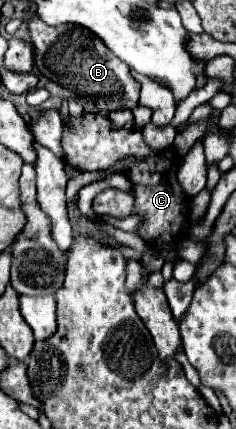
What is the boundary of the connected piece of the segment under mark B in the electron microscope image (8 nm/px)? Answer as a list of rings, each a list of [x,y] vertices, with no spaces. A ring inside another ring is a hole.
[[[33,16],[27,26],[31,34],[31,44],[35,48],[35,64],[39,72],[59,86],[81,94],[77,96],[77,100],[81,100],[83,106],[89,106],[89,112],[109,116],[117,110],[133,110],[139,104],[141,84],[129,72],[129,66],[117,60],[117,56],[113,56],[113,52],[105,48],[99,36],[93,36],[93,32],[89,32],[87,28],[75,24],[47,26],[39,16]]]

